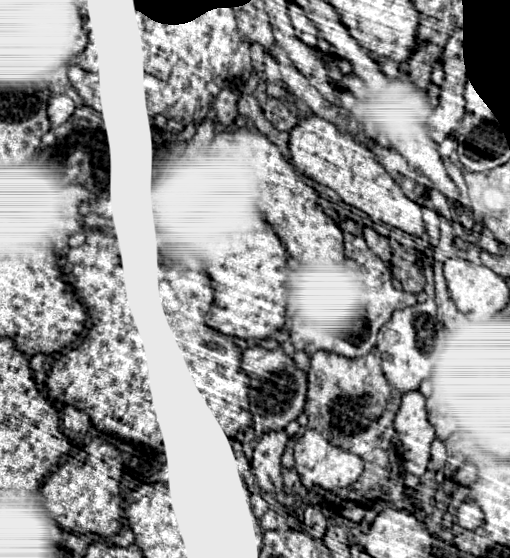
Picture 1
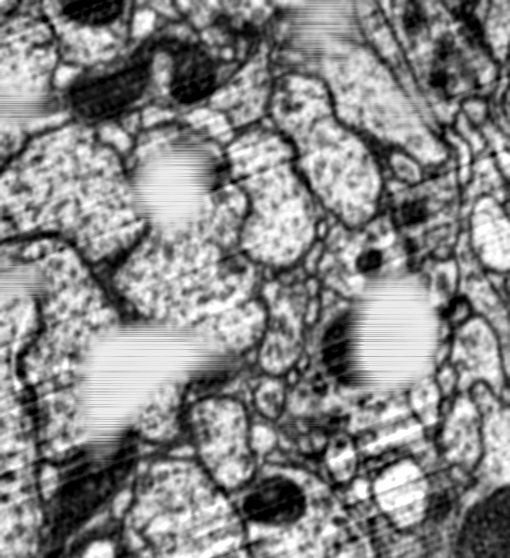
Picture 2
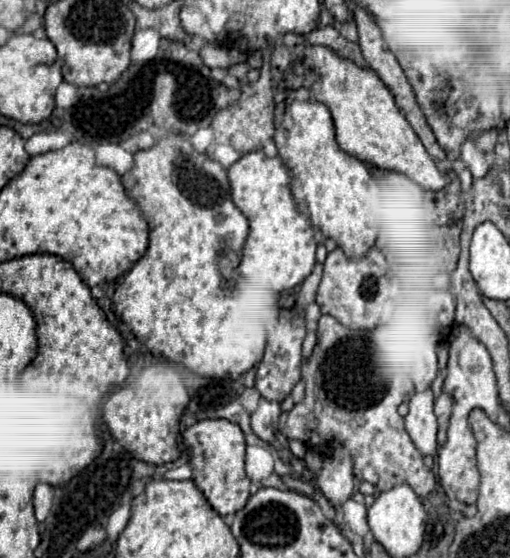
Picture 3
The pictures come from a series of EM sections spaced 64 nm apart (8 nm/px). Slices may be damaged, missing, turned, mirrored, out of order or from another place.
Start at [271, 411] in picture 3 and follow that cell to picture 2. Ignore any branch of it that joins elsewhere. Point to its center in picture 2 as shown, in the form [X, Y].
[268, 397]

